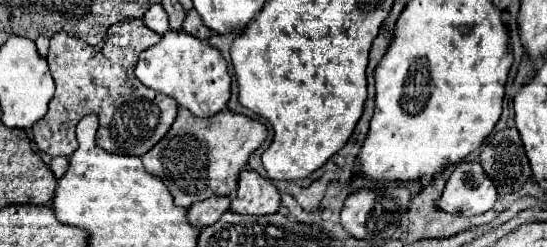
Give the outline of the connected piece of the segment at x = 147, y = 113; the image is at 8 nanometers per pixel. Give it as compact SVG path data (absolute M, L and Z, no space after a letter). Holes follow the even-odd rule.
M125 19L109 27L107 39L95 47L71 35L57 33L51 37L47 63L55 79L55 95L43 119L33 125L33 139L41 151L51 157L73 153L75 121L85 115L99 117L95 141L109 153L117 155L145 155L173 125L177 103L145 87L133 73L141 51L159 43L159 35L143 25L143 19ZM147 119L147 121L145 121Z

